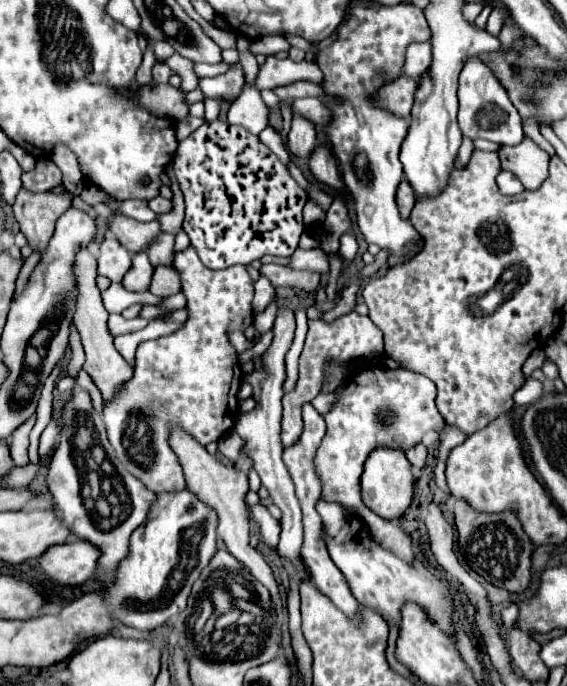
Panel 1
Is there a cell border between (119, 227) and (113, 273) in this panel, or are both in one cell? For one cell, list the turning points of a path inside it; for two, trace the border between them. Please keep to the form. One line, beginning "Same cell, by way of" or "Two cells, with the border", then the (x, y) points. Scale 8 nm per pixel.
Two cells, with the border (108, 231), (112, 233), (112, 235), (114, 235), (114, 237), (116, 237), (116, 239), (131, 254), (133, 254)

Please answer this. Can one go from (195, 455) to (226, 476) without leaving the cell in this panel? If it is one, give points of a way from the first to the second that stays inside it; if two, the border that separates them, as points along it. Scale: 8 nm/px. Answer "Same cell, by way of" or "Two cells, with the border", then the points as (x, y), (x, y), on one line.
Same cell, by way of (210, 466)

